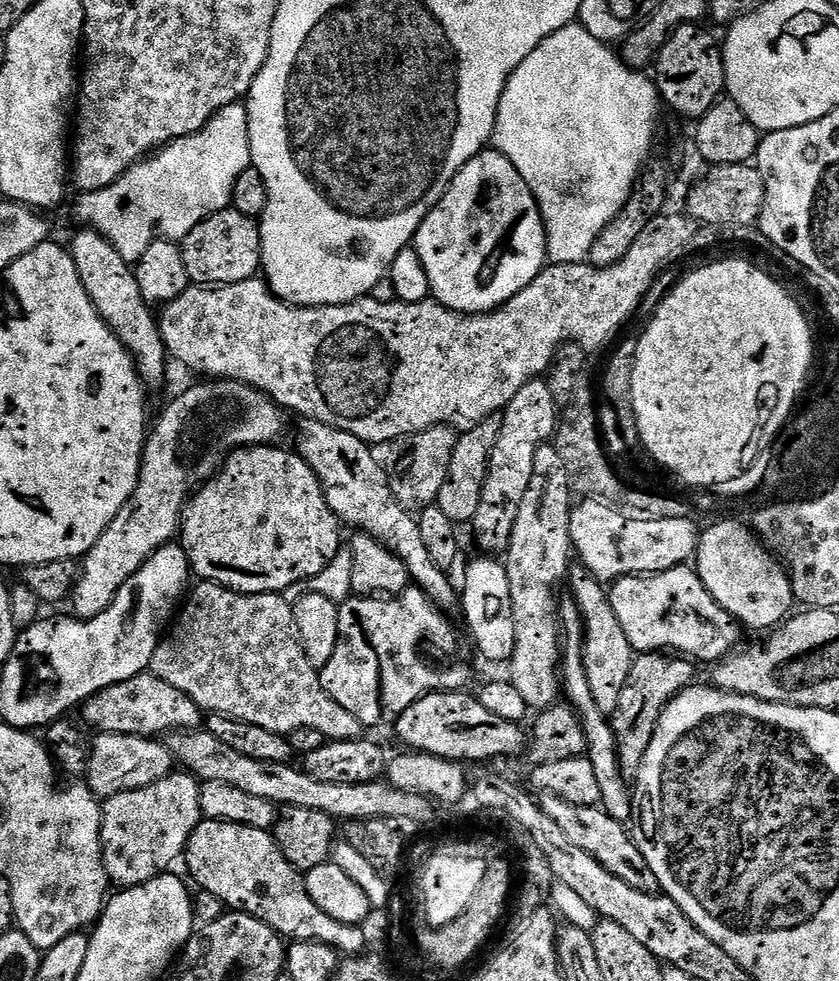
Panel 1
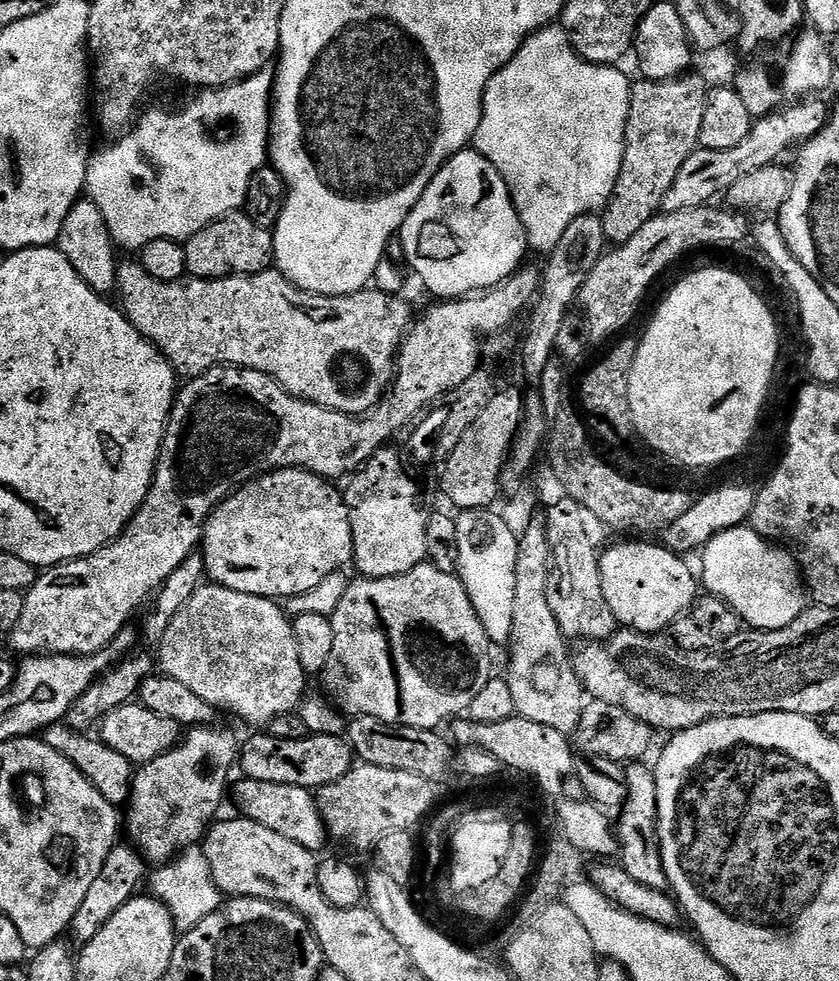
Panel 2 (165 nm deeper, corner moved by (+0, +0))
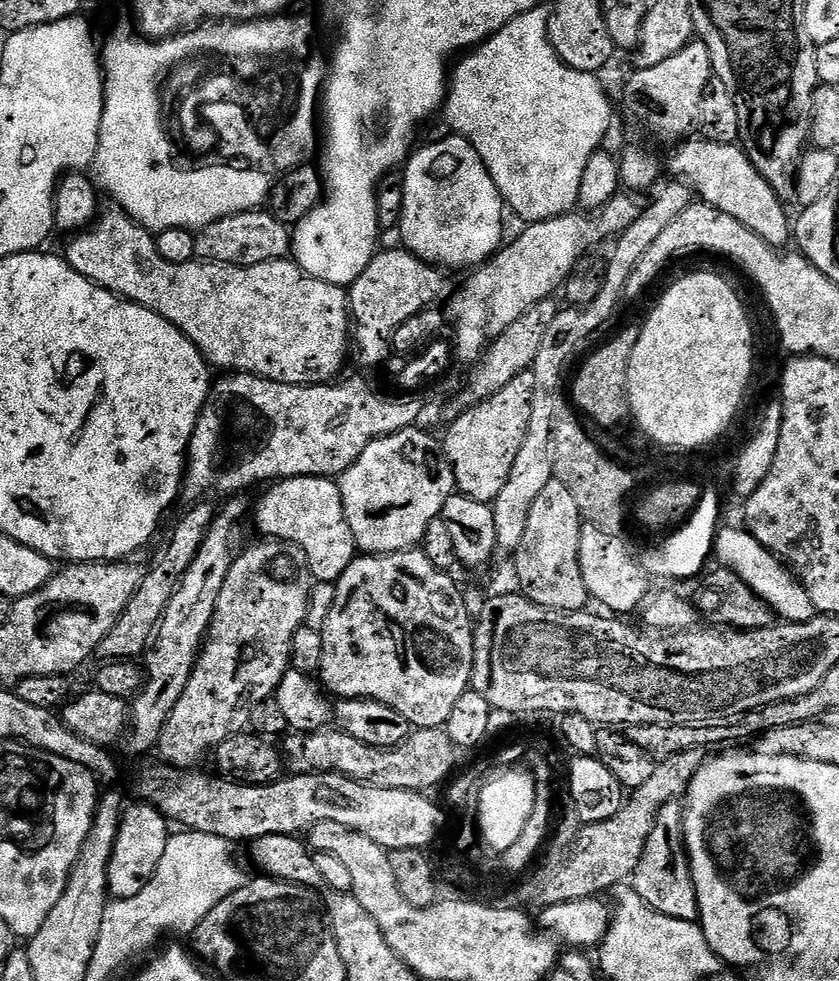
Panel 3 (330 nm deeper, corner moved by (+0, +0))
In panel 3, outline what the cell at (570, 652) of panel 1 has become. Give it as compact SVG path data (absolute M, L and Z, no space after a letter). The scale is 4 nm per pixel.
M679 803L663 804L656 813L654 830L650 838L646 838L646 850L642 850L642 862L638 862L630 878L630 886L638 898L642 898L642 902L658 914L691 924L699 921L698 894L694 890L688 849L684 844L684 810Z

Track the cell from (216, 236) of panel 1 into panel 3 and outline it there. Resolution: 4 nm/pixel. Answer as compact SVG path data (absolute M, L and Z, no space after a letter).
M253 210L240 212L237 216L227 216L210 226L199 229L195 233L195 238L196 254L201 261L209 264L226 264L234 268L249 268L258 266L262 262L285 259L292 246L292 232L289 225L278 222L278 218L274 218L271 211L268 210Z

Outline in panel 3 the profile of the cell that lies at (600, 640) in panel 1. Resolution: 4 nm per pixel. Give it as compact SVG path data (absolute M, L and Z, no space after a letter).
M555 478L546 482L528 513L526 535L514 553L522 595L530 602L538 602L538 606L557 608L559 612L585 611L590 597L580 565L582 517L569 488Z

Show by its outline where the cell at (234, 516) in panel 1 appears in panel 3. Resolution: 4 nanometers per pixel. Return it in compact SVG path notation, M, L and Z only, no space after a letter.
M295 476L289 480L275 481L268 490L269 492L261 498L260 505L257 508L255 505L254 508L254 520L256 516L256 528L261 532L261 537L297 544L303 552L307 552L310 570L317 581L339 580L346 566L350 566L350 562L358 555L354 534L346 522L339 483L327 476Z

